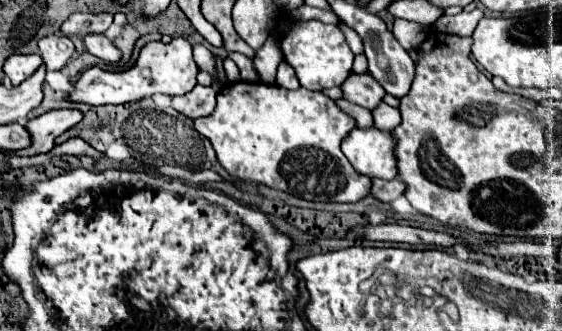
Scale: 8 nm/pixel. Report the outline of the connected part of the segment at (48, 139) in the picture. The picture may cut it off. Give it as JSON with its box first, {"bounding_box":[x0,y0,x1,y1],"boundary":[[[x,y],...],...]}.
{"bounding_box":[17,109,81,157],"boundary":[[[57,109],[57,111],[49,111],[41,117],[31,119],[25,125],[25,129],[29,131],[29,137],[31,137],[31,145],[27,149],[17,151],[17,155],[33,157],[33,155],[49,153],[55,145],[55,137],[59,137],[61,133],[65,133],[79,121],[81,121],[81,113],[75,109]]]}

